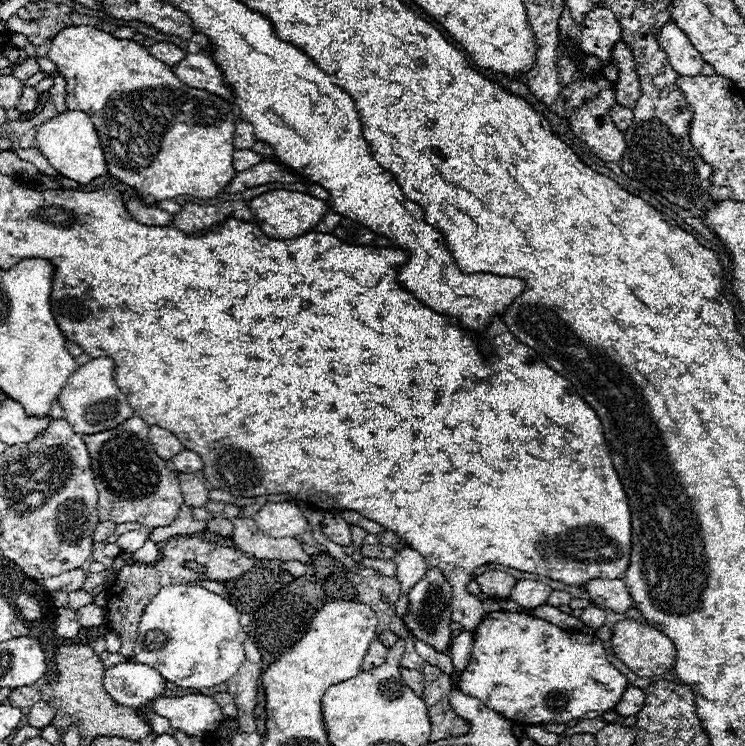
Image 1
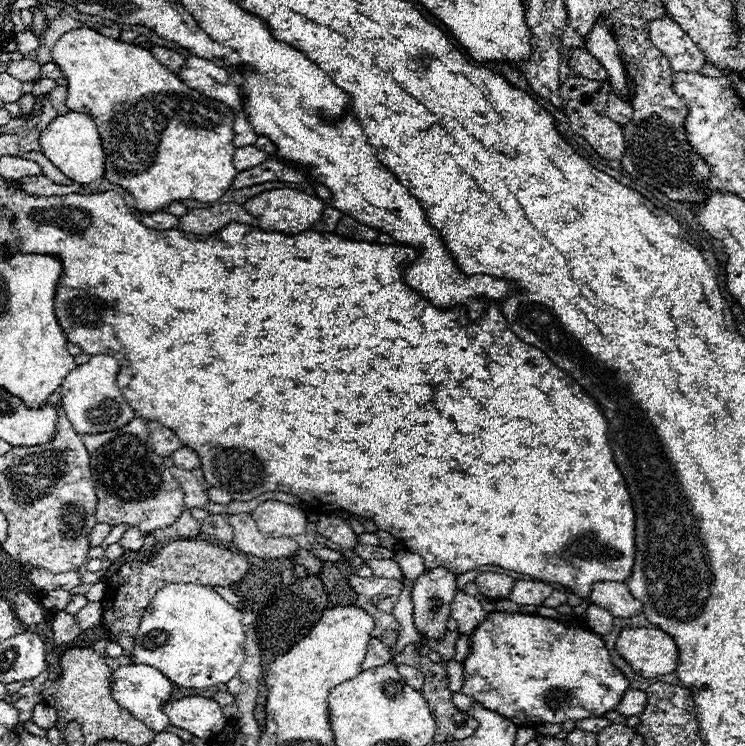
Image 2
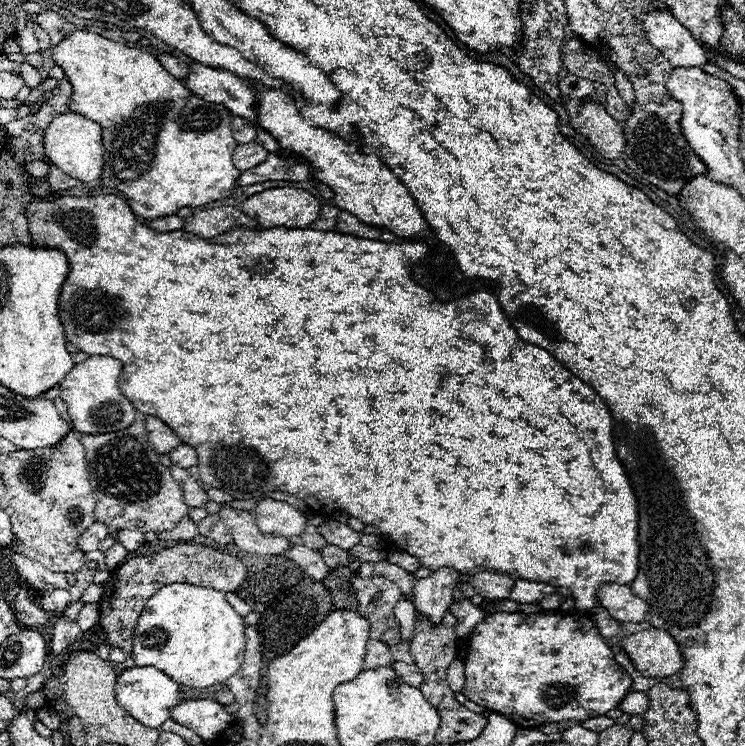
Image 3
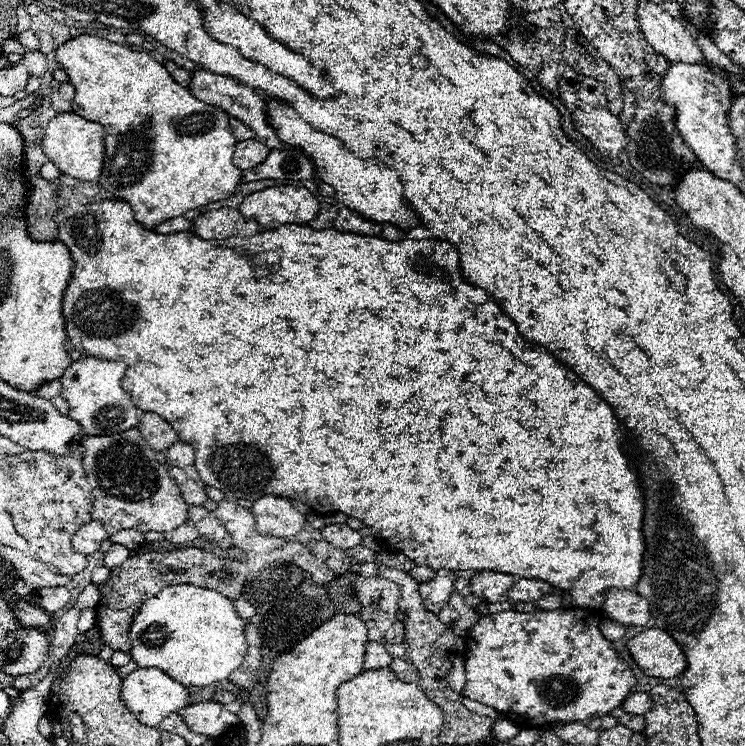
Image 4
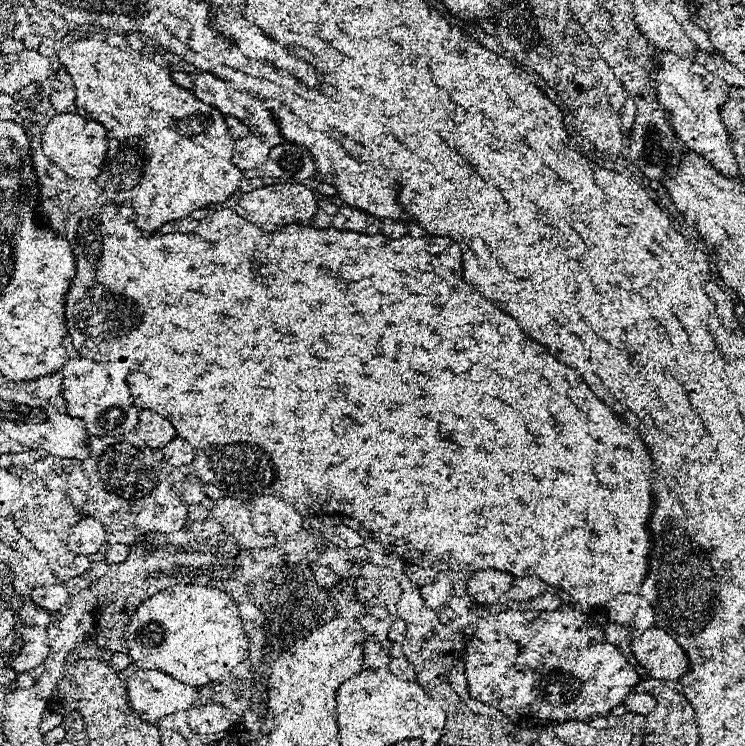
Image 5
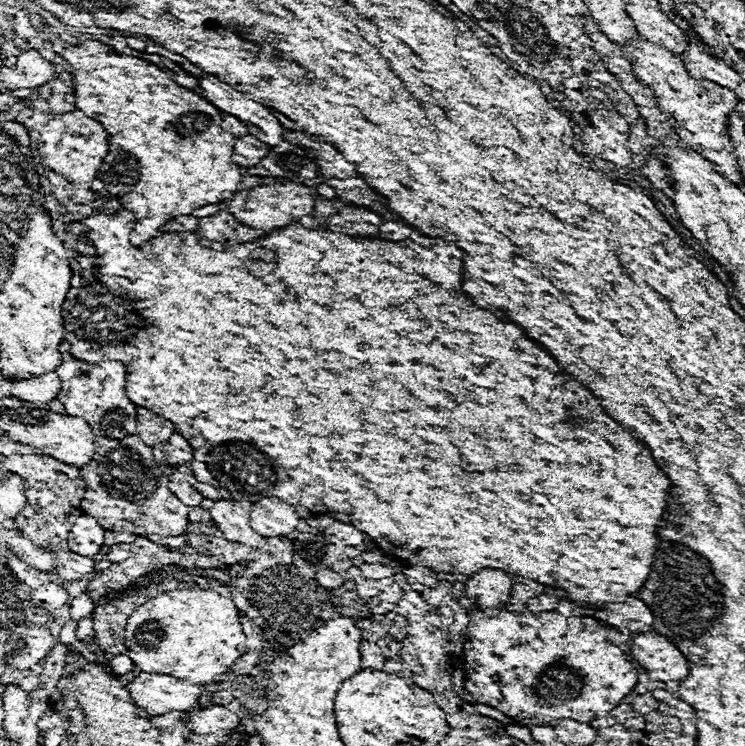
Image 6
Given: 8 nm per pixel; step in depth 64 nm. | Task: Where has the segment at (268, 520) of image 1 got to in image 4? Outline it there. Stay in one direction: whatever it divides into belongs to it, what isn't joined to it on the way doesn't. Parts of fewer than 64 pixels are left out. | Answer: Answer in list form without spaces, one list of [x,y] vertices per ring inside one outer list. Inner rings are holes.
[[[262,496],[250,508],[256,530],[264,536],[278,536],[278,538],[294,538],[298,532],[304,530],[306,518],[286,498],[276,496]]]

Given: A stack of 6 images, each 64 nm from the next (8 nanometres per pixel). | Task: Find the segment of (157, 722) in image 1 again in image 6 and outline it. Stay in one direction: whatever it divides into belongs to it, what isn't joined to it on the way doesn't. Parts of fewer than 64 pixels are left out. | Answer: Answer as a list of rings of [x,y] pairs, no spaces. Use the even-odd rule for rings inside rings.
[[[140,672],[128,688],[146,718],[168,710],[192,710],[200,696],[198,684],[156,672]]]

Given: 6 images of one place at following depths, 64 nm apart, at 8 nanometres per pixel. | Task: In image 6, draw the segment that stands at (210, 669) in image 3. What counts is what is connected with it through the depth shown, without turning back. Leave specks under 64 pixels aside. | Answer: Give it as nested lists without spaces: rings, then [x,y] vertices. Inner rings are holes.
[[[192,586],[160,592],[130,614],[124,644],[132,662],[144,672],[162,672],[196,684],[206,684],[214,676],[226,672],[246,650],[246,634],[242,632],[238,614],[232,598],[214,590]]]

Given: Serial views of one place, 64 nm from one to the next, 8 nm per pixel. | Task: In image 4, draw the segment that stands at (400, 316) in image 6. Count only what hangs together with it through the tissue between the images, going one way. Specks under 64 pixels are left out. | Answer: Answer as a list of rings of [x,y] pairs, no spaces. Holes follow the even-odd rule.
[[[102,200],[92,204],[68,204],[62,212],[56,216],[58,224],[58,240],[70,248],[70,256],[74,260],[74,272],[72,278],[64,290],[62,298],[62,316],[66,324],[68,340],[72,342],[74,350],[82,352],[84,356],[94,356],[102,360],[120,360],[128,364],[126,376],[122,380],[122,388],[130,392],[130,398],[134,404],[144,412],[158,412],[172,428],[178,432],[178,438],[192,448],[196,448],[196,470],[204,484],[218,488],[226,494],[226,498],[232,500],[258,500],[262,494],[270,494],[283,498],[298,500],[310,506],[310,508],[321,515],[331,512],[343,512],[349,517],[360,520],[364,526],[374,528],[384,542],[396,550],[408,556],[416,566],[429,566],[432,570],[438,568],[450,568],[450,570],[494,570],[518,578],[538,578],[552,586],[558,586],[572,596],[572,602],[579,608],[599,608],[604,602],[604,590],[608,588],[626,588],[632,590],[636,582],[640,580],[640,560],[644,552],[644,540],[642,540],[642,523],[644,513],[644,496],[641,488],[641,480],[636,474],[637,458],[634,455],[622,452],[622,445],[626,439],[626,430],[620,428],[620,422],[614,418],[612,408],[590,388],[584,384],[584,380],[574,374],[568,366],[558,362],[544,346],[538,346],[534,342],[524,340],[516,324],[502,314],[498,304],[484,292],[474,290],[470,284],[464,284],[460,268],[458,268],[458,252],[456,248],[446,240],[414,240],[403,239],[397,242],[388,242],[382,238],[372,236],[360,236],[350,232],[336,232],[334,228],[316,232],[310,226],[298,226],[298,224],[284,224],[276,230],[262,230],[254,236],[240,238],[232,236],[228,240],[202,240],[192,232],[176,232],[176,234],[156,234],[152,230],[144,230],[134,220],[134,212],[126,202],[120,200]]]

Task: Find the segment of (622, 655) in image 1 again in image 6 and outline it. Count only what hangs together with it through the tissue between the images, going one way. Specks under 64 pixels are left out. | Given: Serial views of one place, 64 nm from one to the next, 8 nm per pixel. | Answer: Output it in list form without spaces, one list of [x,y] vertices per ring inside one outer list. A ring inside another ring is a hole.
[[[650,630],[634,636],[632,650],[636,658],[648,668],[652,680],[678,682],[690,672],[686,656],[662,634]]]

